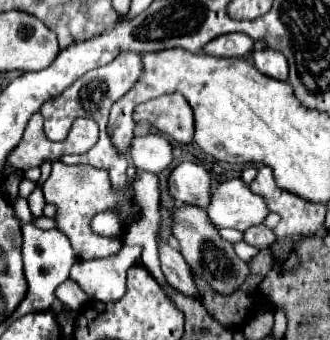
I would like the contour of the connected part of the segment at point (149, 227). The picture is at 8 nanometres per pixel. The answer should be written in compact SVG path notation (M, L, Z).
M137 173L133 181L135 201L139 201L139 217L127 225L127 237L123 237L125 245L139 245L141 247L141 261L143 265L157 277L161 285L167 285L161 269L159 269L159 255L157 255L157 239L159 239L159 179L153 173Z

